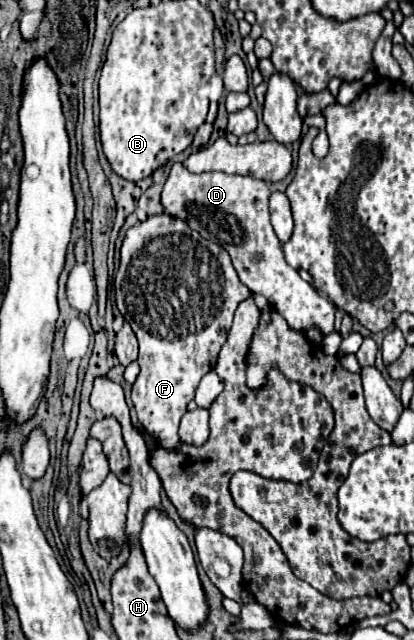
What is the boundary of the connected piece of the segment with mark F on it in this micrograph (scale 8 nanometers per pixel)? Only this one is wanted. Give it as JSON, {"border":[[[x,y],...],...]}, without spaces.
{"border":[[[168,213],[148,217],[144,223],[130,227],[124,237],[120,255],[120,267],[114,277],[116,307],[132,325],[140,347],[140,375],[132,387],[132,401],[140,423],[148,433],[154,435],[158,445],[166,451],[178,451],[182,447],[178,425],[186,413],[186,405],[194,399],[194,391],[200,379],[214,369],[218,353],[228,337],[234,311],[240,301],[250,297],[250,289],[240,281],[228,253],[220,249],[220,245],[204,239],[184,221]]]}

